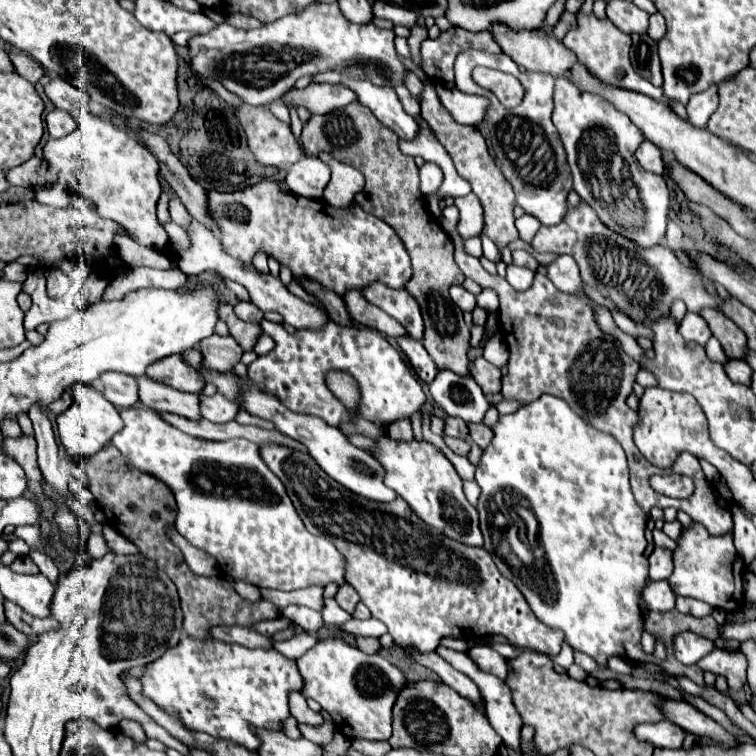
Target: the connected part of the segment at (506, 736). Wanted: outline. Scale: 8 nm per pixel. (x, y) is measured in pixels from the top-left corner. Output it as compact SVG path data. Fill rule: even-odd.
M438 647L438 655L444 657L456 671L468 675L468 677L478 685L482 697L486 699L486 715L488 715L490 725L492 725L496 733L504 739L504 745L506 745L506 747L520 752L519 739L523 722L512 701L512 691L510 691L510 687L508 687L504 681L500 681L496 675L490 675L490 673L482 671L482 669L470 659L470 655L468 655L466 651L452 651L452 649L446 649L446 647Z

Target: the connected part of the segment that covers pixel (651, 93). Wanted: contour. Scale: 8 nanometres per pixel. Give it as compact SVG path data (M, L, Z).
M578 11L576 13L576 25L568 29L566 37L562 39L562 43L572 51L576 53L576 57L580 57L580 61L584 61L584 65L588 65L588 71L590 73L596 73L600 77L600 81L608 81L612 85L620 85L624 89L634 89L634 91L640 91L648 97L654 97L654 99L662 99L662 89L660 87L654 87L650 81L646 81L644 77L640 77L632 63L630 63L630 57L628 57L628 51L630 51L630 35L616 29L616 25L612 25L612 21L608 19L598 19L594 13L582 13Z

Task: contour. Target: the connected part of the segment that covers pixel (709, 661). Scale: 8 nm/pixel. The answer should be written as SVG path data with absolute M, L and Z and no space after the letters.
M712 649L704 659L698 661L704 671L724 675L728 679L730 691L738 691L746 681L746 657L742 653L732 653L724 649Z

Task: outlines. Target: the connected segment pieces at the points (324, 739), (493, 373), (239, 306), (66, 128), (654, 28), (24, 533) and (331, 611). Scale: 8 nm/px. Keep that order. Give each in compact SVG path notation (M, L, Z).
M324 721L320 727L312 727L310 725L298 725L302 737L320 745L326 745L333 739L334 725Z
M478 357L470 365L470 377L482 387L486 397L494 397L500 393L500 369L488 363L484 357Z
M238 301L234 305L234 313L242 321L250 321L250 323L260 323L264 319L264 313L260 309L256 309L256 305L252 305L250 301Z
M54 109L46 115L45 123L50 137L64 137L64 135L72 133L77 127L77 123L68 113L58 111L58 109Z
M654 13L650 15L650 27L648 27L648 37L654 39L654 41L660 41L666 33L666 23L664 23L664 17L660 13Z
M18 527L14 531L14 535L22 541L26 541L32 549L44 549L46 547L46 539L42 537L40 527Z
M324 597L324 609L326 609L326 623L336 625L336 627L346 623L352 617L350 613L342 611L342 607L336 603L334 597Z

